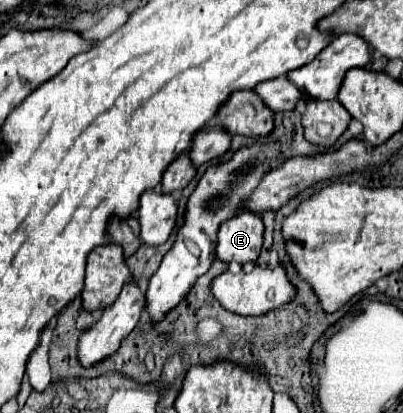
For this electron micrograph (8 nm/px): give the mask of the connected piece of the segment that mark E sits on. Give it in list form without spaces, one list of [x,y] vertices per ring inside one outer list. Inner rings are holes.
[[[243,210],[223,222],[217,234],[217,258],[225,262],[255,262],[263,246],[263,220],[259,214]]]

